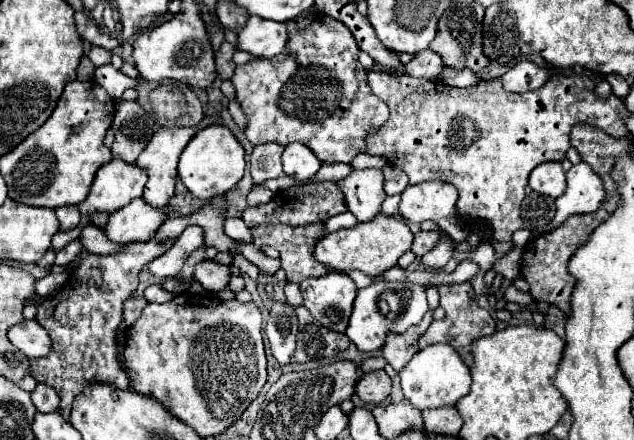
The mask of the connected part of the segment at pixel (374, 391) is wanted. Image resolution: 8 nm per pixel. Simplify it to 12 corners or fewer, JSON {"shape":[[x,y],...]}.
{"shape":[[382,369],[366,373],[356,385],[370,405],[384,403],[392,379]]}

